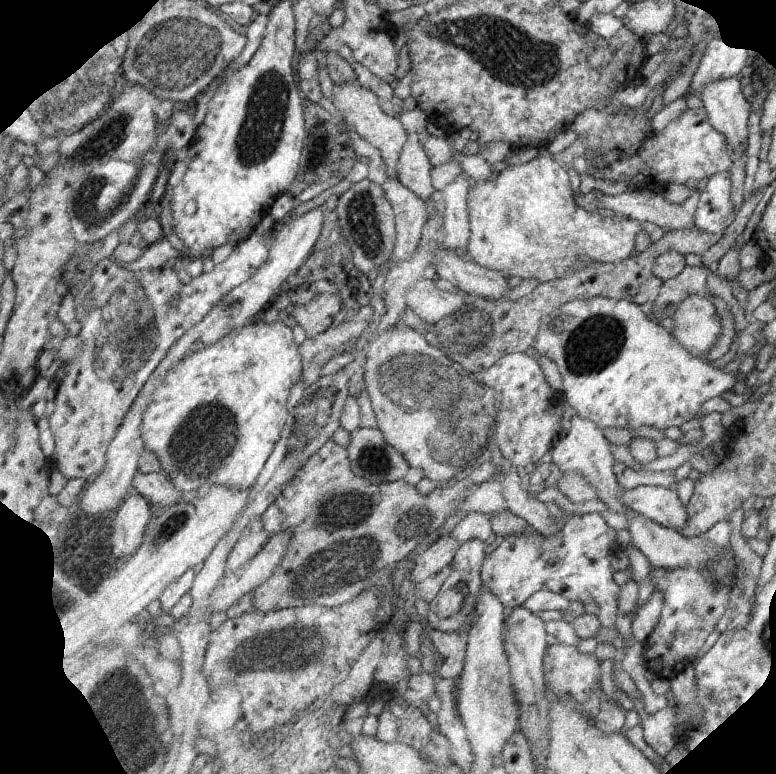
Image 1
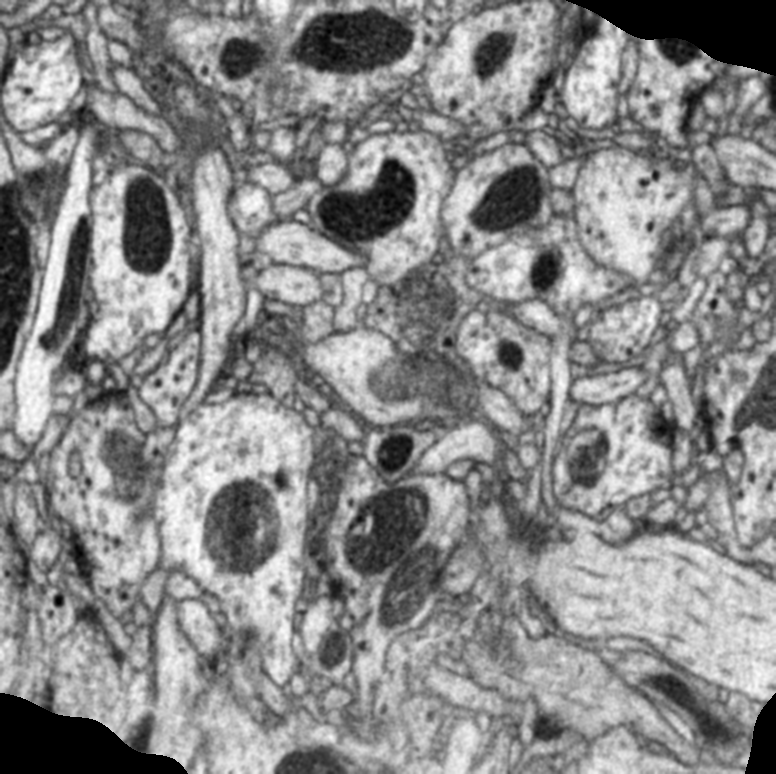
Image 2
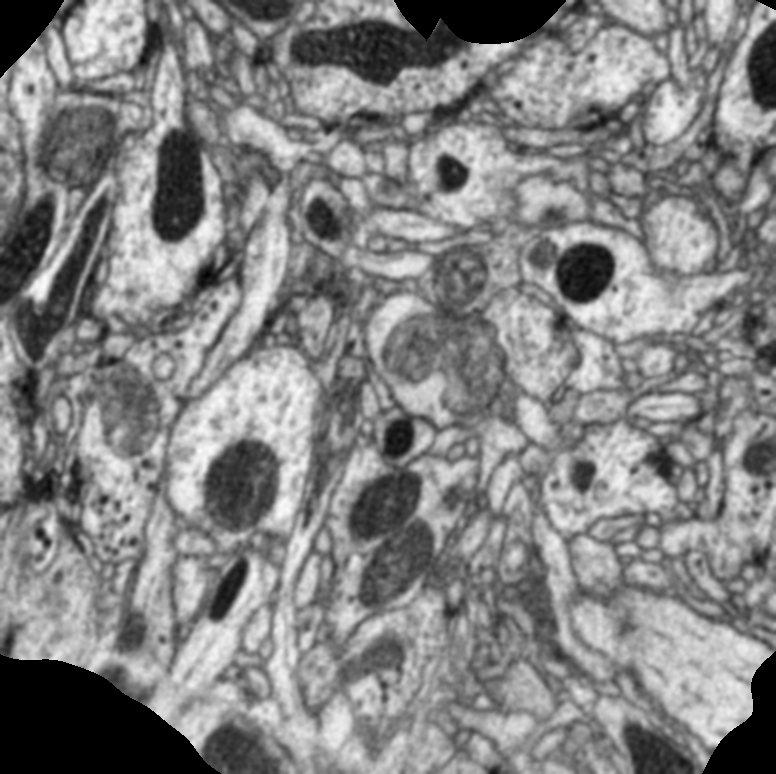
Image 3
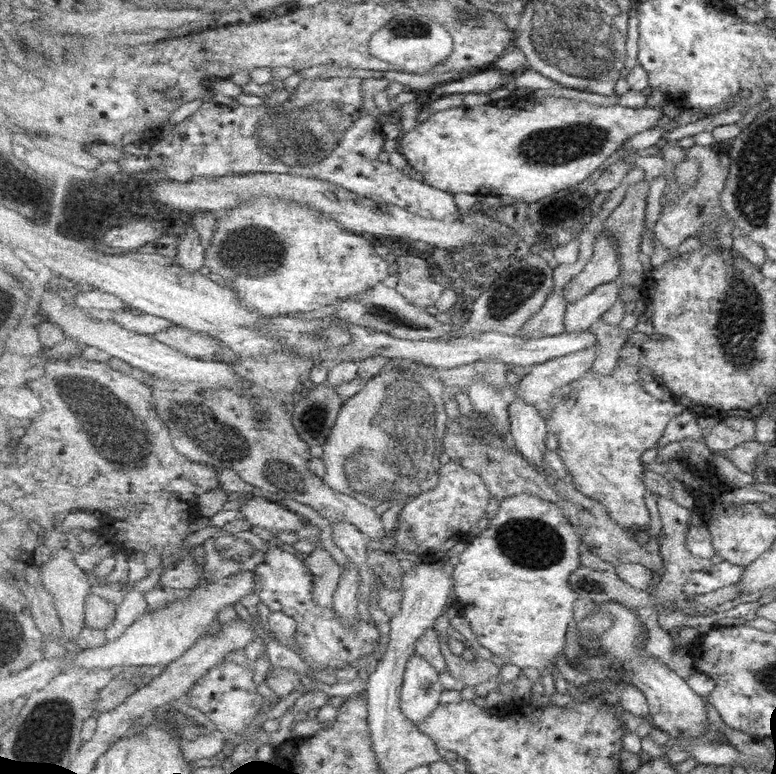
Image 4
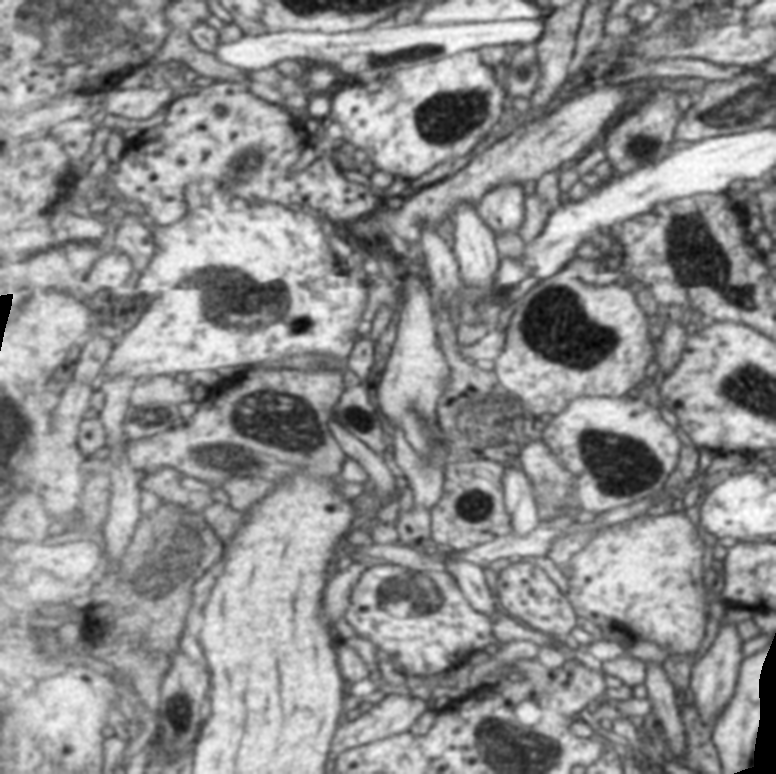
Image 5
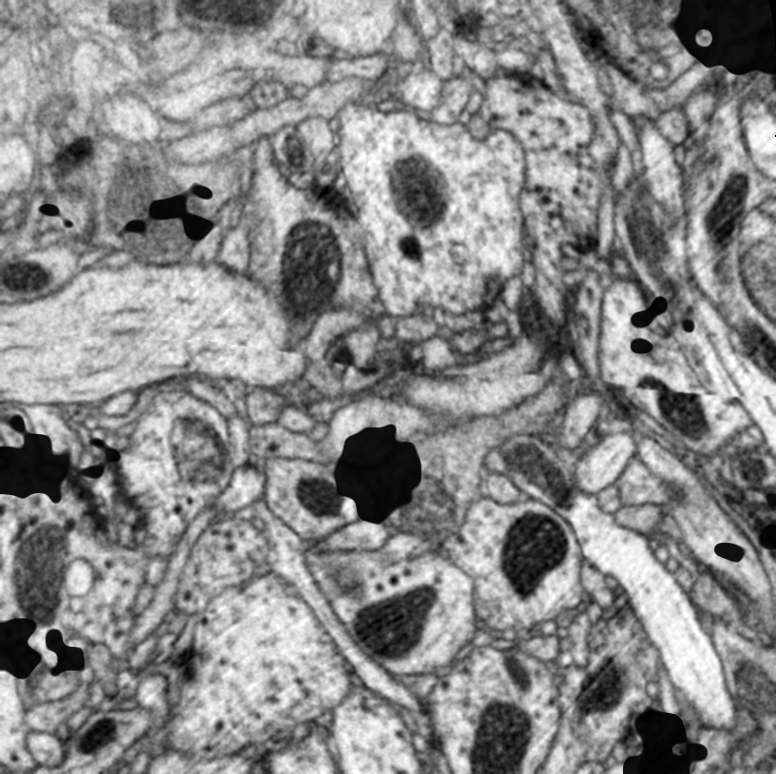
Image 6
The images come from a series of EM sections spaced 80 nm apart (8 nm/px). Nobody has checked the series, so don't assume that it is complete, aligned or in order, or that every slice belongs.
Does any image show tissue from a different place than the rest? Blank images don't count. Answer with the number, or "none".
none

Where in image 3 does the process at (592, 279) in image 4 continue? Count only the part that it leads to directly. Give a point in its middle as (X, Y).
(246, 126)

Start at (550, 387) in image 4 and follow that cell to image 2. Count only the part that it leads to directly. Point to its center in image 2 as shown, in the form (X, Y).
(332, 160)

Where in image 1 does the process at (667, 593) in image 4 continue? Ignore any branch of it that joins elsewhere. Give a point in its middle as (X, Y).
(646, 204)

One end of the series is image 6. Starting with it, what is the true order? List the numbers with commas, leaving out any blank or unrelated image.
6, 5, 2, 3, 1, 4

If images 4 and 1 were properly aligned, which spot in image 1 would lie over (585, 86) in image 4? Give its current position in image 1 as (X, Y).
(224, 67)

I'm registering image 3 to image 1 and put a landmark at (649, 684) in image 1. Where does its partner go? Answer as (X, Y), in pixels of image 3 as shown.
(736, 571)

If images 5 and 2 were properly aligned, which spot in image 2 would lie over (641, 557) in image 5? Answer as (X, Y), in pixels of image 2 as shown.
(610, 206)

